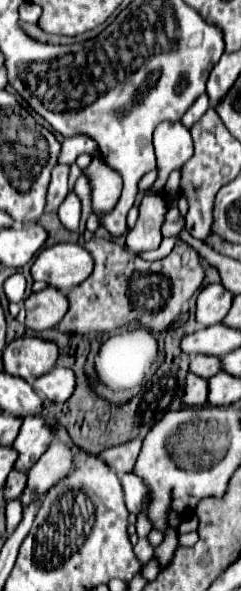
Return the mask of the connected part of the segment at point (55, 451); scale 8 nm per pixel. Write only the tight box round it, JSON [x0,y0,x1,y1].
[19,440,71,508]

